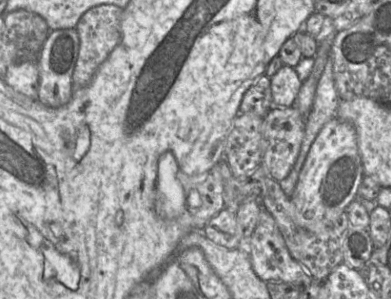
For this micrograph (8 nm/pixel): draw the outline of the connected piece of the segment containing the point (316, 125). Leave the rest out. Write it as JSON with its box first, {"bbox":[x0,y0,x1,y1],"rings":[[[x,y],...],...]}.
{"bbox":[279,58,340,197],"rings":[[[329,58],[318,81],[311,112],[306,118],[305,134],[298,158],[289,175],[279,181],[281,189],[287,196],[290,197],[295,190],[300,171],[316,137],[322,128],[336,117],[340,101],[334,82],[332,60]]]}

